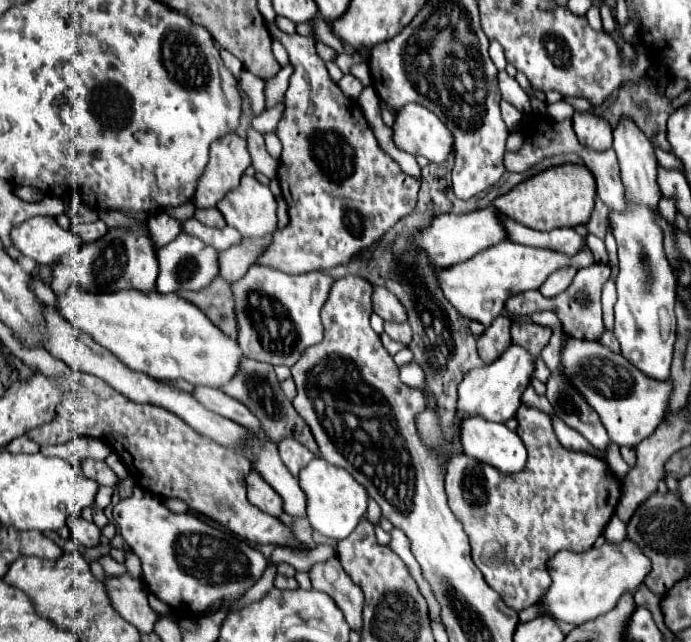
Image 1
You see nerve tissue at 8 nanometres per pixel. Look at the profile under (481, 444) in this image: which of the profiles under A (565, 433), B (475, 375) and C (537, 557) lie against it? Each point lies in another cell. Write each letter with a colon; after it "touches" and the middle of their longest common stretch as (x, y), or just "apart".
A: apart
B: touches (476, 415)
C: touches (496, 468)

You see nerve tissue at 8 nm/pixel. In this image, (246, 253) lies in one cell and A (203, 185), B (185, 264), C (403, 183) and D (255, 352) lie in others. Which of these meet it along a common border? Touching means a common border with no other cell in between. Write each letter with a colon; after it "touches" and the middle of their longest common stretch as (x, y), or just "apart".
A: apart
B: touches (217, 265)
C: touches (263, 249)
D: touches (244, 274)

